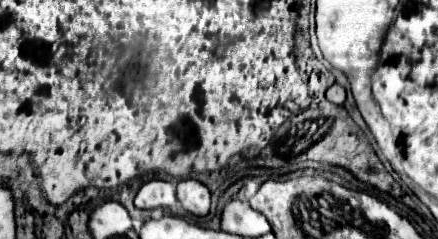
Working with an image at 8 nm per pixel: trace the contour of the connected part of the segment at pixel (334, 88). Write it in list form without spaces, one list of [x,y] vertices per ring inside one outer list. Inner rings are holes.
[[[332,84],[328,90],[326,90],[326,98],[334,104],[344,104],[346,100],[346,90],[340,86],[340,84]]]

